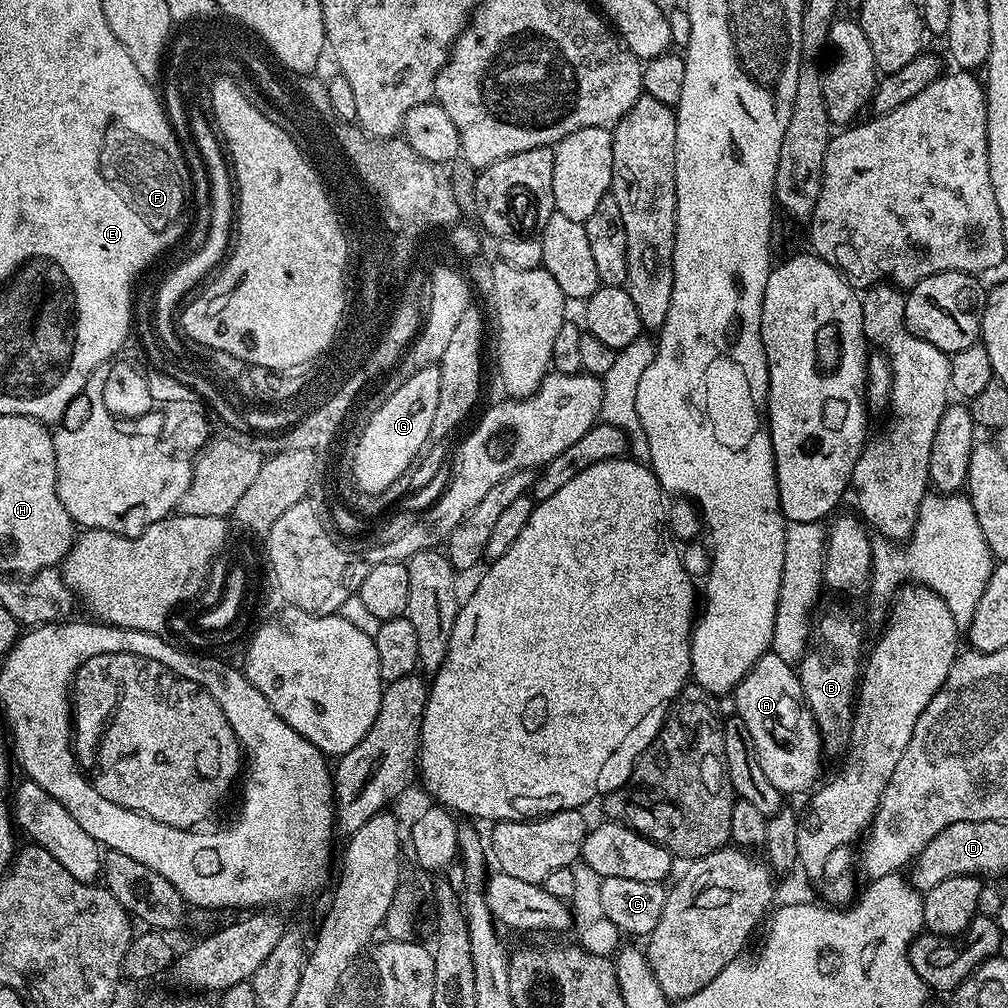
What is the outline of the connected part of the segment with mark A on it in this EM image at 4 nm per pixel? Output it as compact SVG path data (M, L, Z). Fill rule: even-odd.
M769 650L764 653L762 658L758 658L756 665L744 675L742 682L736 685L735 696L735 715L740 716L742 722L746 722L746 726L754 738L754 751L758 754L758 762L766 774L766 778L770 778L770 783L782 793L791 794L791 792L804 791L807 793L821 779L821 777L819 778L820 767L824 764L826 753L823 744L820 743L820 731L816 720L804 697L799 671L782 658L778 658L776 652Z

